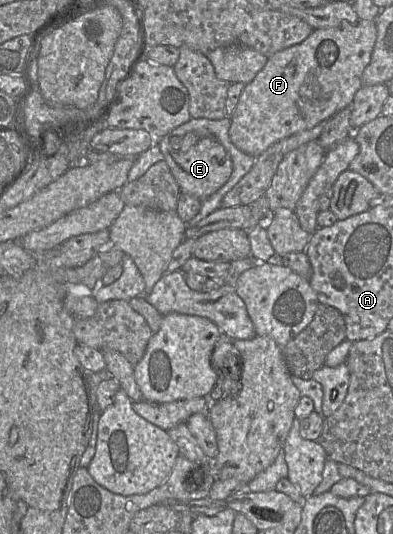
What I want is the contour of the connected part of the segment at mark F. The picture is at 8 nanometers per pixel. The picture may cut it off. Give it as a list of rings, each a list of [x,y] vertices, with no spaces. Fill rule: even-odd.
[[[359,20],[351,26],[314,29],[303,42],[273,54],[264,68],[248,84],[231,116],[231,142],[242,152],[258,157],[272,144],[298,132],[308,130],[351,106],[362,86],[362,75],[369,65],[377,28],[374,20]]]

